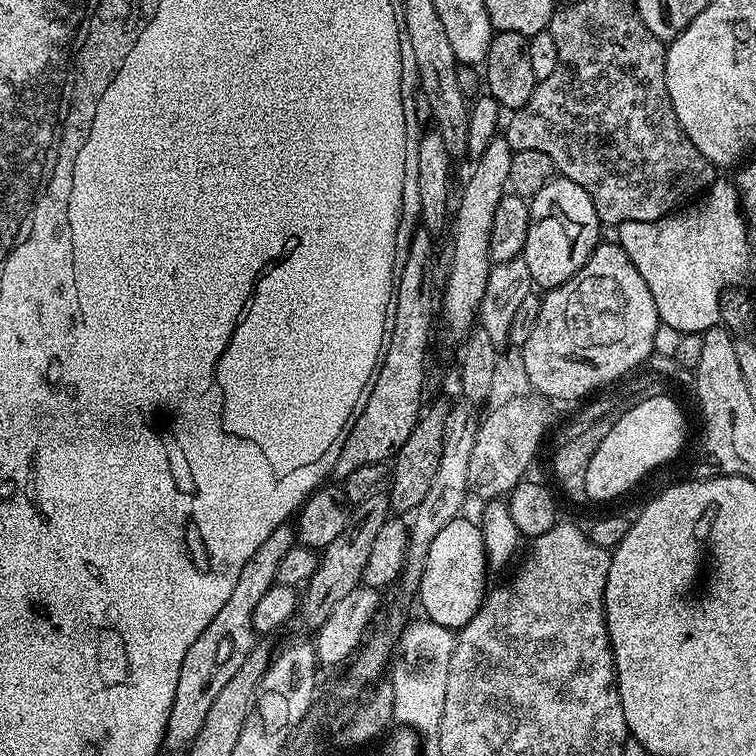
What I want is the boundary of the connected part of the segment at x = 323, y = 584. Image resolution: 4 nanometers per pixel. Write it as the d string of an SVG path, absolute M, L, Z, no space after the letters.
M383 491L370 494L370 498L358 502L349 511L346 530L342 530L342 534L338 534L338 538L334 538L330 546L322 549L318 570L314 570L314 574L308 579L303 589L298 606L298 620L301 620L302 627L311 628L311 630L320 629L326 622L326 618L329 618L334 606L346 594L362 584L366 561L370 558L370 549L374 546L374 537L389 519L390 505Z

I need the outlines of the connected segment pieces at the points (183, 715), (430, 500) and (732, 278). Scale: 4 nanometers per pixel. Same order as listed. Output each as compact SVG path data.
M291 523L278 526L258 550L242 566L242 574L238 574L238 582L230 598L226 598L226 606L214 614L210 626L198 634L198 638L186 650L186 658L182 658L182 670L178 670L178 690L174 692L174 706L170 708L170 718L164 731L163 751L183 753L194 743L198 730L202 730L202 722L206 722L206 714L214 703L219 692L226 687L226 682L234 678L242 662L250 654L250 650L258 643L258 633L254 630L252 619L258 602L266 595L266 590L276 583L278 565L286 558L286 550L297 543L296 534Z
M468 404L466 406L455 406L449 411L447 422L444 423L442 455L438 462L437 473L434 474L433 485L430 486L429 493L419 503L409 521L408 550L404 568L399 577L406 593L412 595L417 593L422 580L422 571L426 566L426 557L430 550L430 545L434 542L435 535L439 533L454 519L457 519L468 499L469 490L469 464L470 453L474 446L474 438L479 428L478 416L475 416L475 409Z
M718 178L703 195L683 210L669 212L650 222L626 222L619 225L615 232L620 248L626 250L630 262L634 262L646 286L650 286L650 294L654 294L654 306L658 306L660 323L674 326L674 330L681 334L702 334L717 327L720 324L720 294L727 288L743 285L752 268L752 244L748 241L750 229L740 207L740 193L731 179Z

